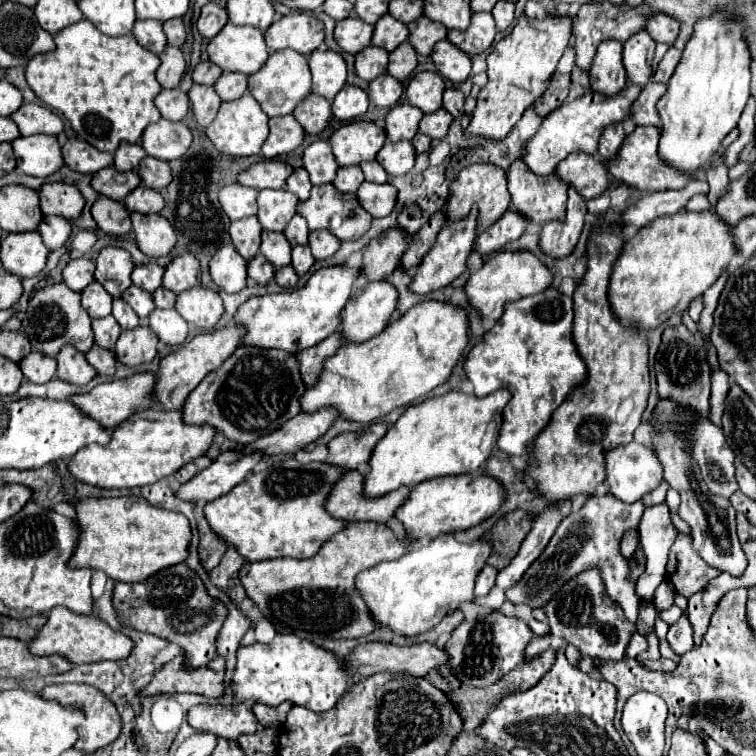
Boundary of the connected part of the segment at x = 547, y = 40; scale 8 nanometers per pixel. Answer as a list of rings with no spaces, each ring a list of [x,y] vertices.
[[[522,17],[512,33],[494,45],[494,53],[488,55],[488,83],[480,89],[472,121],[466,129],[468,137],[486,137],[502,141],[512,127],[520,121],[522,113],[542,97],[546,83],[554,75],[554,69],[570,41],[572,19],[546,17],[544,21]]]

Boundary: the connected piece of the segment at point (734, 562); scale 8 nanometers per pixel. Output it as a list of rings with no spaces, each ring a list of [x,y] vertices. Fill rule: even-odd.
[[[652,427],[652,441],[656,455],[664,467],[664,479],[672,489],[680,493],[680,509],[678,515],[682,521],[690,527],[692,537],[692,549],[714,569],[722,573],[730,573],[734,577],[740,577],[746,569],[746,557],[740,547],[740,539],[736,535],[736,511],[730,505],[728,499],[716,497],[708,491],[708,485],[704,483],[700,469],[696,467],[696,461],[690,459],[688,451],[684,451],[684,443],[672,435],[672,431],[656,431]]]

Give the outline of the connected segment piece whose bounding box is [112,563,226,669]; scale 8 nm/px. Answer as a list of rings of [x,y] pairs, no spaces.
[[[184,563],[156,571],[142,583],[116,583],[112,605],[118,621],[142,633],[152,633],[170,643],[176,643],[186,655],[186,667],[204,667],[216,657],[216,635],[224,623],[226,607],[218,599],[206,595],[200,577]]]

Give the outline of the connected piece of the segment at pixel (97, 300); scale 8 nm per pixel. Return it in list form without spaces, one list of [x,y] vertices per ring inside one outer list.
[[[94,281],[82,291],[82,307],[92,319],[108,317],[112,311],[112,297],[98,281]]]

